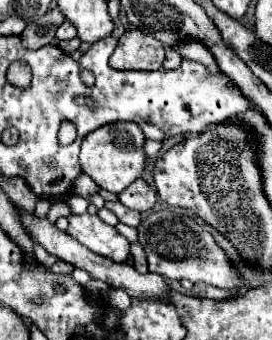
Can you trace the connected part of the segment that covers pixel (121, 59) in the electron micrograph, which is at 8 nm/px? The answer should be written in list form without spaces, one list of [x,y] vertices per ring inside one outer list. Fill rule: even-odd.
[[[127,30],[109,58],[115,70],[159,70],[165,60],[163,44],[141,30]]]

